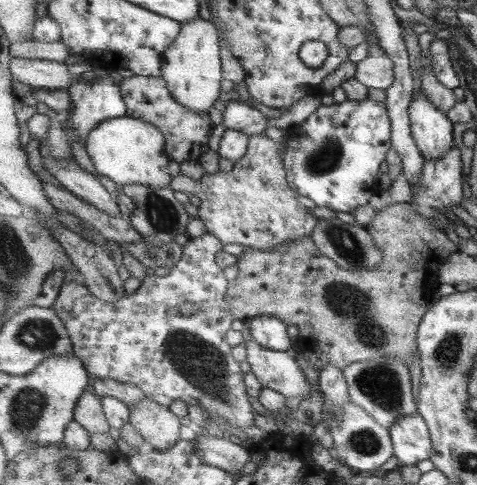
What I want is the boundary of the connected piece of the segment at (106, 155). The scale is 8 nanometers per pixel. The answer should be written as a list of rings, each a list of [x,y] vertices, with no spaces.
[[[121,116],[105,120],[91,131],[86,145],[98,172],[120,188],[133,184],[169,188],[170,183],[181,175],[181,163],[166,152],[164,133],[143,119]]]

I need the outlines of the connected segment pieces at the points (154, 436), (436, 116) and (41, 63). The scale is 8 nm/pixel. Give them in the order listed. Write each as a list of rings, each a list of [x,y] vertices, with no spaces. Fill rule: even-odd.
[[[143,399],[130,408],[130,424],[144,436],[147,448],[167,451],[181,438],[181,417],[157,401]]]
[[[415,92],[410,105],[410,116],[413,136],[426,159],[441,159],[448,150],[453,149],[454,123],[433,102],[429,102],[427,94]]]
[[[12,58],[10,64],[15,82],[28,85],[29,87],[37,86],[46,89],[69,89],[71,85],[77,84],[78,81],[71,80],[71,74],[69,74],[67,67],[64,63],[25,58]]]

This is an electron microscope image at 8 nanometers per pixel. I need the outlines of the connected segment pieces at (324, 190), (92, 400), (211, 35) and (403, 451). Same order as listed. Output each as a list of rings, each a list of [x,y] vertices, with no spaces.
[[[350,100],[342,104],[321,106],[303,125],[289,126],[286,130],[288,143],[285,145],[284,162],[288,172],[288,182],[299,195],[306,196],[317,206],[325,206],[332,211],[352,213],[359,206],[367,206],[369,200],[379,194],[379,172],[385,156],[392,146],[392,118],[386,102],[375,100]]]
[[[87,390],[80,398],[75,411],[75,421],[85,426],[91,434],[109,432],[111,425],[105,414],[102,397]]]
[[[199,16],[182,23],[181,34],[164,55],[162,78],[167,82],[174,98],[186,108],[196,112],[207,112],[223,94],[224,70],[220,41],[221,37],[213,20]]]
[[[419,414],[399,418],[390,432],[398,467],[419,464],[433,453],[433,440],[426,420]]]

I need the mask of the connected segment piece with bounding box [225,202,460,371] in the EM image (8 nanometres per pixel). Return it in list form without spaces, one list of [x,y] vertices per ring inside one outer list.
[[[412,203],[385,207],[365,227],[383,250],[383,261],[373,271],[356,273],[341,268],[337,261],[325,256],[311,236],[289,241],[273,249],[245,247],[239,255],[237,278],[228,282],[225,294],[234,320],[253,320],[257,316],[272,315],[289,326],[295,325],[300,335],[294,346],[318,371],[327,364],[344,369],[354,362],[373,359],[375,356],[395,357],[407,364],[415,354],[420,356],[418,329],[434,304],[433,294],[441,288],[440,267],[453,253],[459,252],[460,246],[453,244],[445,231],[439,230],[433,222],[421,218]]]

